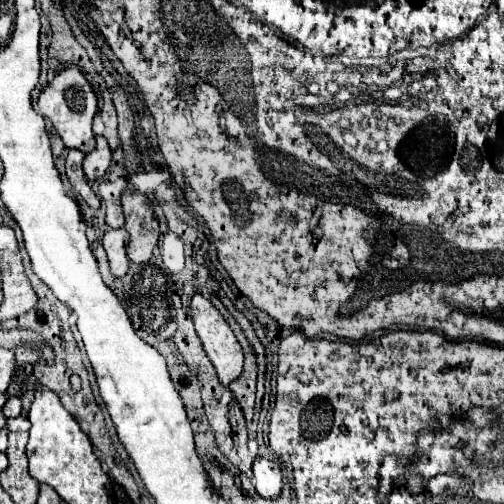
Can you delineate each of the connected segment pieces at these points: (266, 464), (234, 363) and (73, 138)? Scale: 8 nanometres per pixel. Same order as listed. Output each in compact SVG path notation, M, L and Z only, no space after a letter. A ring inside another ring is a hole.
M256 458L252 462L252 484L256 492L264 498L276 498L284 486L282 472L278 462L270 462L264 458Z
M194 294L190 302L190 314L196 326L196 334L204 346L204 352L216 368L220 384L228 386L242 372L242 348L232 334L220 312L202 294Z
M72 66L72 68L60 70L56 74L56 78L46 86L46 90L38 96L38 110L44 118L48 118L54 124L54 128L66 148L76 148L82 154L92 152L92 148L94 148L92 120L98 112L98 100L96 100L96 94L92 92L90 84L86 82L84 74L80 72L80 68Z

